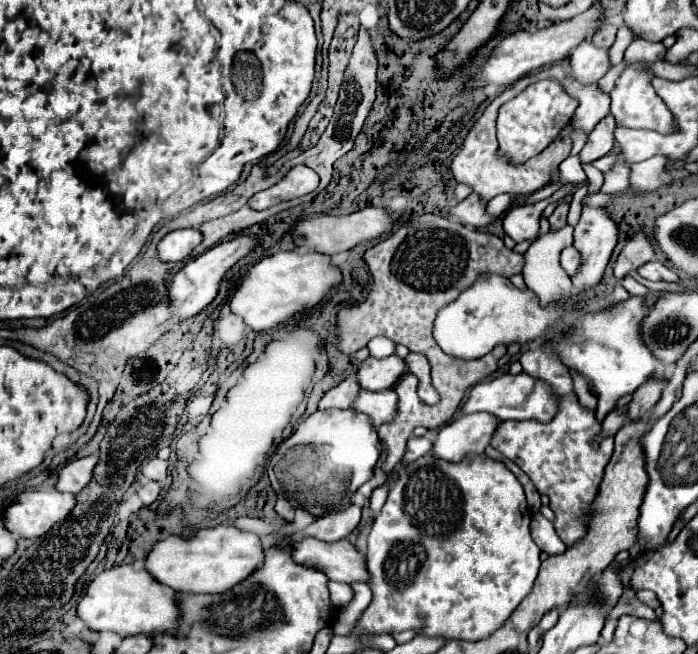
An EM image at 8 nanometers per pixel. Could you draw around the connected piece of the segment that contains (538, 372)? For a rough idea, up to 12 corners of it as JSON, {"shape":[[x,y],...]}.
{"shape":[[547,348],[525,374],[549,384],[549,422],[499,422],[491,446],[549,496],[567,546],[587,534],[613,454],[595,410]]}

